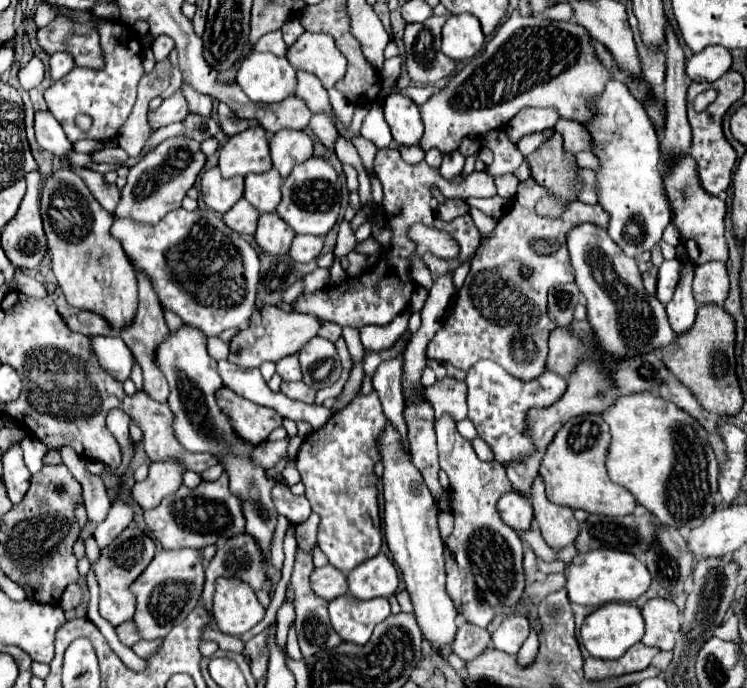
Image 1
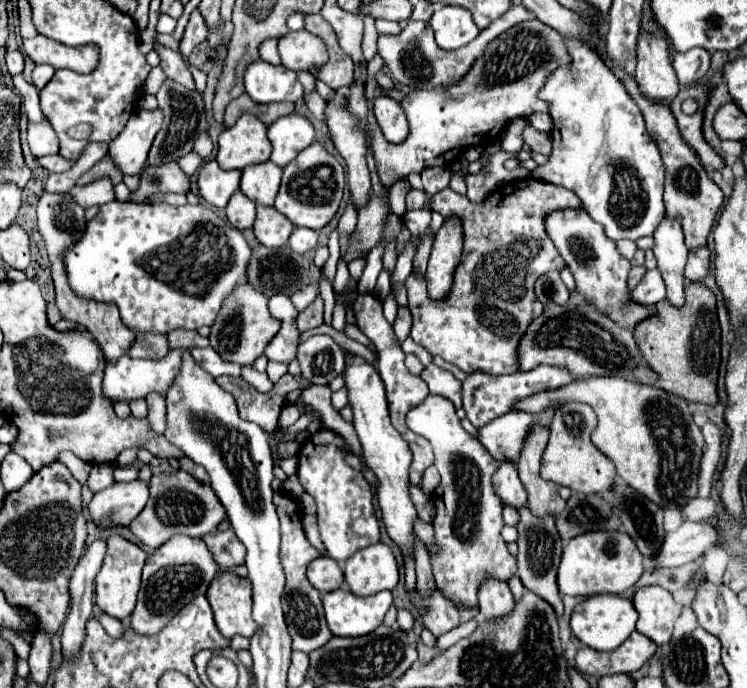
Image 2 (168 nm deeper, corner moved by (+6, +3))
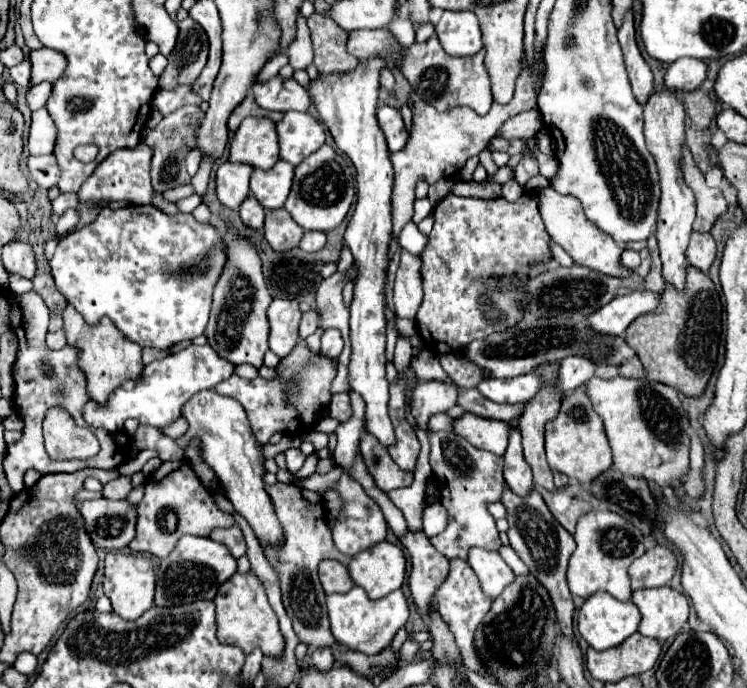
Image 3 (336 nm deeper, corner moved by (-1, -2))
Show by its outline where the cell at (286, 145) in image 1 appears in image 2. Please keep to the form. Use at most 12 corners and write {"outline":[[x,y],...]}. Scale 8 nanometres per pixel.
{"outline":[[298,113],[268,127],[270,161],[286,167],[314,141]]}

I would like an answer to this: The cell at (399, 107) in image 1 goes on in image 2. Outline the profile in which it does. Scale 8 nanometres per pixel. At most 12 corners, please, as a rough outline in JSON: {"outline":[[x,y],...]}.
{"outline":[[392,95],[374,101],[376,121],[390,143],[408,137],[402,103]]}

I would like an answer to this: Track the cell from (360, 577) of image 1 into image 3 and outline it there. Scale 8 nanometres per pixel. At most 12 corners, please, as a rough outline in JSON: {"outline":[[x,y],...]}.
{"outline":[[391,542],[351,558],[349,574],[369,598],[401,588],[407,560]]}

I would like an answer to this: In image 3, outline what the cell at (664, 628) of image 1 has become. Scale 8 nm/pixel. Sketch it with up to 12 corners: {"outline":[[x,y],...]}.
{"outline":[[669,586],[637,590],[639,632],[659,642],[689,618],[687,596]]}

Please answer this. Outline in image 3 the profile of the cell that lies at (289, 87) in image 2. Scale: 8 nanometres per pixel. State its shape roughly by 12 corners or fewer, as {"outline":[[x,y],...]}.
{"outline":[[293,78],[255,82],[265,110],[307,112],[307,90]]}

